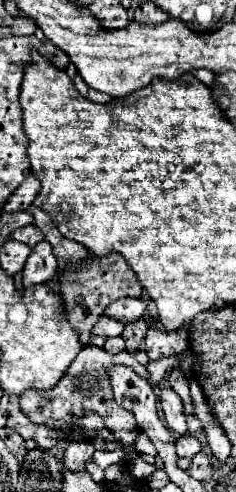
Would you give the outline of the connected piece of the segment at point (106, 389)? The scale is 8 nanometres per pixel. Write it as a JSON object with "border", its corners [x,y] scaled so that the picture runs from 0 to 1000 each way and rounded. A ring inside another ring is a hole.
{"border":[[[356,705],[331,717],[331,726],[305,734],[305,742],[288,746],[288,754],[246,774],[237,787],[220,787],[203,795],[102,795],[93,811],[85,811],[85,831],[119,843],[119,852],[136,860],[186,860],[195,852],[246,852],[246,856],[314,860],[331,848],[347,848],[356,835],[407,835],[415,843],[441,848],[449,868],[483,880],[475,896],[568,900],[568,892],[585,884],[585,864],[568,856],[568,843],[551,835],[517,831],[500,819],[483,819],[483,807],[475,807],[475,783],[458,770],[458,750],[483,738],[517,738],[517,742],[542,742],[568,750],[602,750],[602,766],[619,766],[619,746],[576,738],[576,730],[559,730],[559,722],[542,722],[534,713],[517,713],[500,722],[466,722],[424,705]]]}

